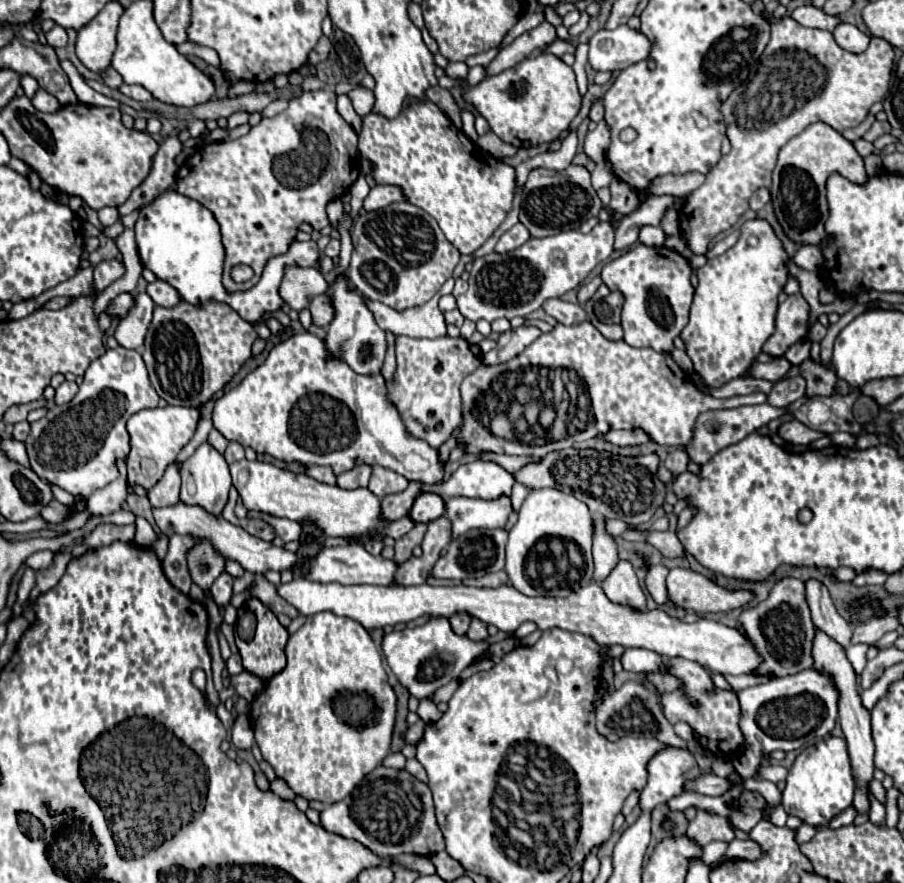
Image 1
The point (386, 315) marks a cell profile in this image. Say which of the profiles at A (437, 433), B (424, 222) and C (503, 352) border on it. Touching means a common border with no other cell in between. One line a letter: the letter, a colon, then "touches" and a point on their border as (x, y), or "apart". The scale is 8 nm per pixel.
A: touches (420, 338)
B: touches (412, 307)
C: apart

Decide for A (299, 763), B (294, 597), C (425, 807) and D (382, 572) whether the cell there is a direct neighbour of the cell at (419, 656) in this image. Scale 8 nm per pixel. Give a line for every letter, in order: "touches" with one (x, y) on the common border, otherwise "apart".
A: touches (384, 660)
B: touches (440, 615)
C: apart
D: apart

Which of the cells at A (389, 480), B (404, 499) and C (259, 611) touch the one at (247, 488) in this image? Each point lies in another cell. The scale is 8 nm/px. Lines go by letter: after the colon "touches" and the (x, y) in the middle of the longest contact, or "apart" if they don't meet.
A: touches (373, 492)
B: touches (381, 512)
C: apart

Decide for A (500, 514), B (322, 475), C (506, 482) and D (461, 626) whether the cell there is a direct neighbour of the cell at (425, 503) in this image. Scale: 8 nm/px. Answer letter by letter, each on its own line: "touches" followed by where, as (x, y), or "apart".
A: touches (444, 505)
B: apart
C: touches (434, 492)
D: apart

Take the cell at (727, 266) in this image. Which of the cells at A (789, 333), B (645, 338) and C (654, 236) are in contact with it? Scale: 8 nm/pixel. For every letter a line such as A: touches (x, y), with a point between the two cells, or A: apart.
A: touches (774, 327)
B: touches (689, 312)
C: apart

